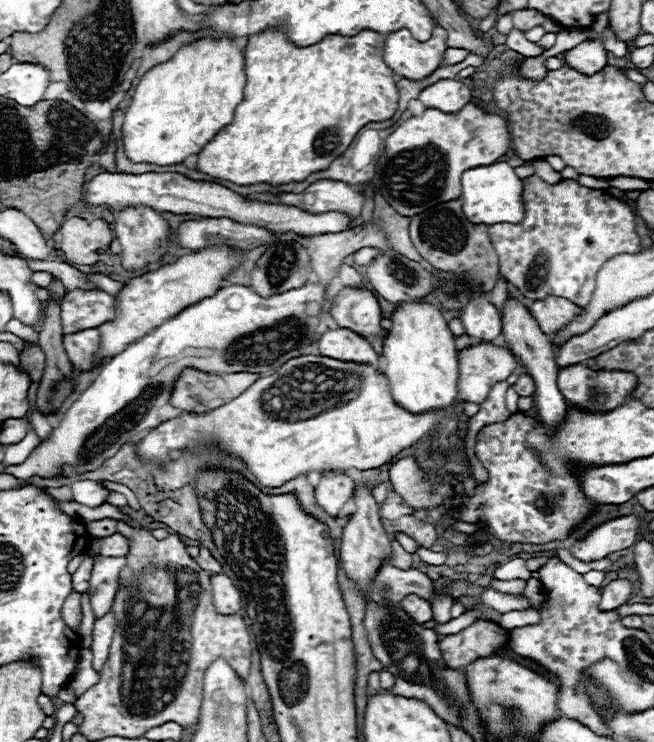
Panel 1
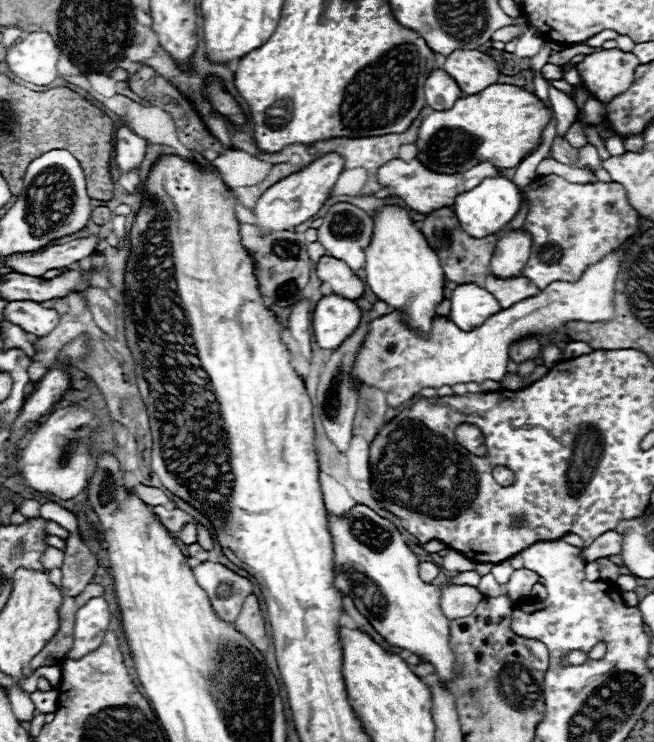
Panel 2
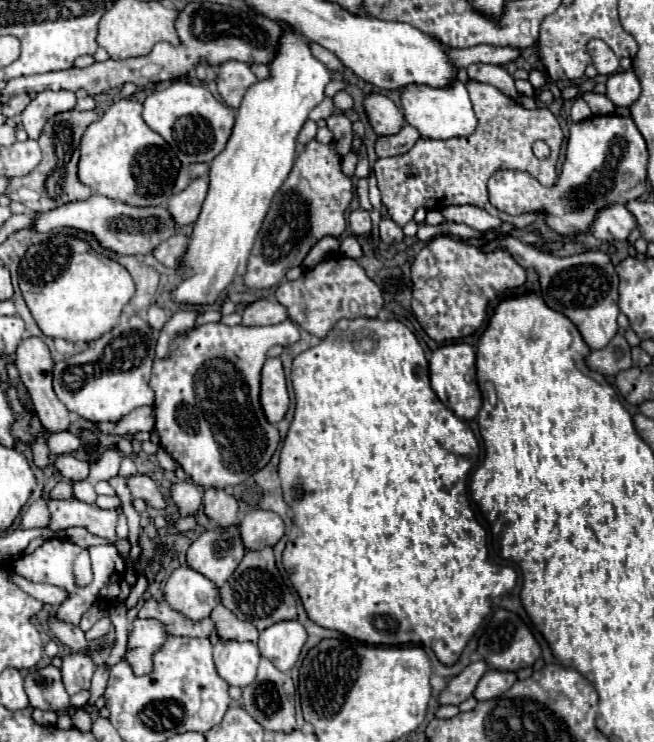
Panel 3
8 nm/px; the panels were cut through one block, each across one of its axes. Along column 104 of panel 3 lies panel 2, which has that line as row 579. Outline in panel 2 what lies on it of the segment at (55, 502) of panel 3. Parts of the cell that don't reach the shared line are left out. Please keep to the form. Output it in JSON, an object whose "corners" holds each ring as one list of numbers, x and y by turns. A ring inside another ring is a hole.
{"corners":[[520,568,520,570,514,570,510,580,504,584,504,590,514,602,524,602,530,598,530,590,536,582,540,582,540,576,536,572]]}

